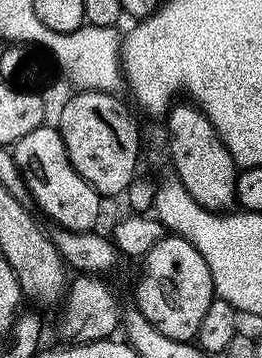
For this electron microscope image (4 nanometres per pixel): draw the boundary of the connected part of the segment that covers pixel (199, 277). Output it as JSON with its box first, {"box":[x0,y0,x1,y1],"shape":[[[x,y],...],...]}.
{"box":[136,235,215,342],"shape":[[[166,235],[153,243],[143,264],[141,278],[137,281],[136,308],[163,335],[173,341],[192,342],[199,331],[199,322],[215,296],[211,271],[203,255],[199,255],[187,237]]]}

